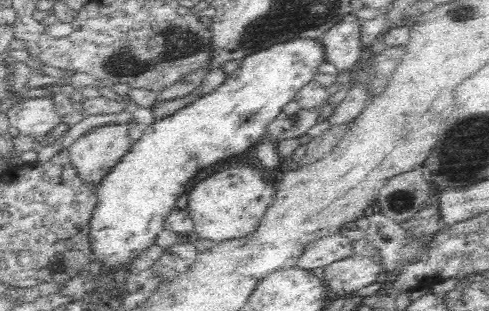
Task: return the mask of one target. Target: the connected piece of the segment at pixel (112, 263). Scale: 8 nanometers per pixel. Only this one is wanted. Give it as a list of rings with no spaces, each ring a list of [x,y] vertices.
[[[302,36],[276,43],[240,60],[238,69],[214,91],[198,97],[158,122],[150,120],[143,123],[142,137],[136,143],[133,142],[131,150],[122,157],[122,161],[97,185],[98,203],[90,219],[90,248],[95,266],[105,274],[116,277],[130,267],[142,251],[155,245],[156,236],[164,229],[164,218],[174,209],[176,199],[186,191],[186,183],[196,175],[196,171],[230,157],[248,156],[248,151],[258,141],[266,138],[267,128],[278,118],[284,106],[293,101],[302,87],[319,78],[318,70],[324,62],[322,38]]]

